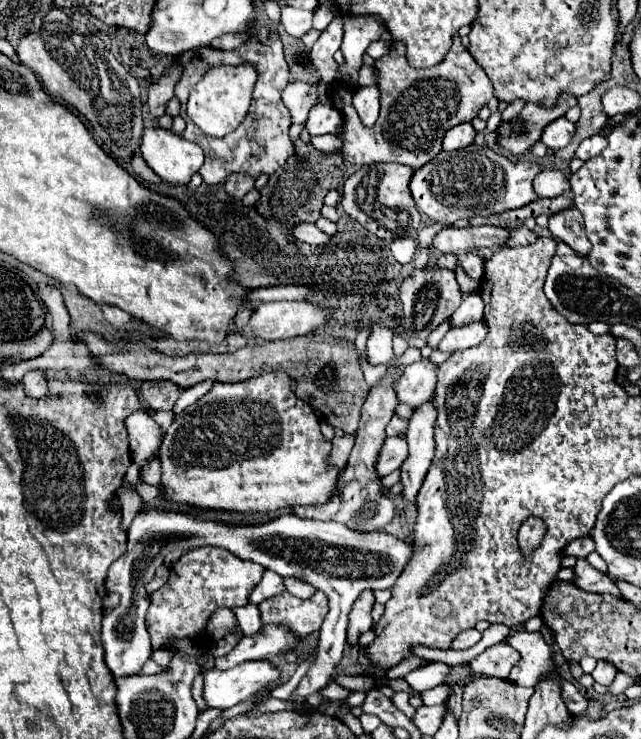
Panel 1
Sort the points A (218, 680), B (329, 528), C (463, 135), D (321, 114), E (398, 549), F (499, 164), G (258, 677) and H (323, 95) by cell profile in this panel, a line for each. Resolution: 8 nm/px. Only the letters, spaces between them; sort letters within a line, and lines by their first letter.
A G
B E
C
D
F
H

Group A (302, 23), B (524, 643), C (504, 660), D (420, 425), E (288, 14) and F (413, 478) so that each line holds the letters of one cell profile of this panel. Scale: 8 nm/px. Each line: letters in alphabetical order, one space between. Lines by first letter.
A E
B
C
D F

